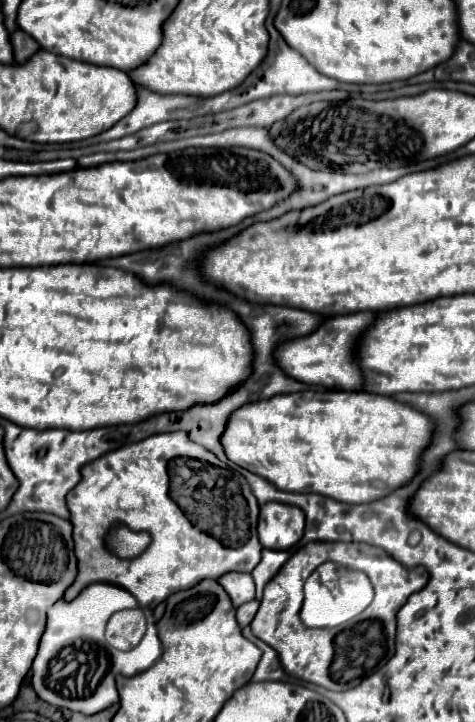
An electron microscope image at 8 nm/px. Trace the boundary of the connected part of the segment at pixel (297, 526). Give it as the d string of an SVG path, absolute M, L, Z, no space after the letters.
M270 501L260 507L258 537L262 547L286 551L300 541L304 533L304 511L294 505Z

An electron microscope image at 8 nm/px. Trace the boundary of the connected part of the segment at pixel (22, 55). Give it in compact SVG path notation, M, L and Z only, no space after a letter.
M22 29L12 33L12 45L14 45L14 61L16 63L28 61L36 51L40 51L40 45L36 43L36 39L32 39Z

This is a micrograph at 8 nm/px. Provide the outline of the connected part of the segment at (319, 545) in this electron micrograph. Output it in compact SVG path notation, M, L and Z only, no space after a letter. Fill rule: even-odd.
M312 542L294 552L276 573L276 577L268 581L264 599L250 623L250 629L258 639L262 639L278 653L278 659L288 675L326 687L330 691L346 691L356 687L368 675L382 669L392 659L398 613L396 609L400 609L406 599L412 593L420 591L426 583L428 571L424 567L406 569L380 547L372 547L366 543ZM326 561L366 573L374 585L376 595L374 601L360 615L356 615L356 619L334 629L310 629L304 627L298 617L302 587L308 575Z

